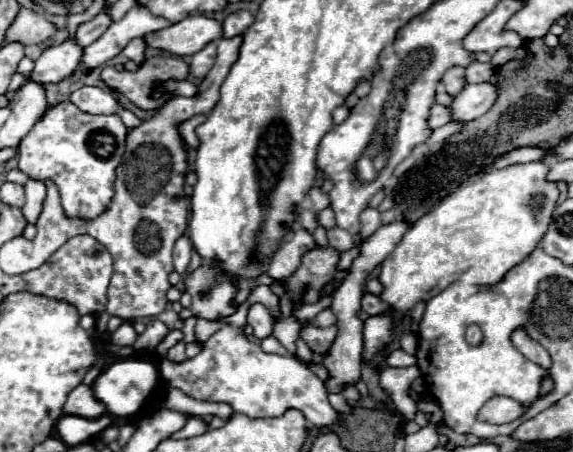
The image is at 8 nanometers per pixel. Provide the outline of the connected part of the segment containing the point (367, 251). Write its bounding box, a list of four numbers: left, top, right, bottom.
[323,219,409,393]

